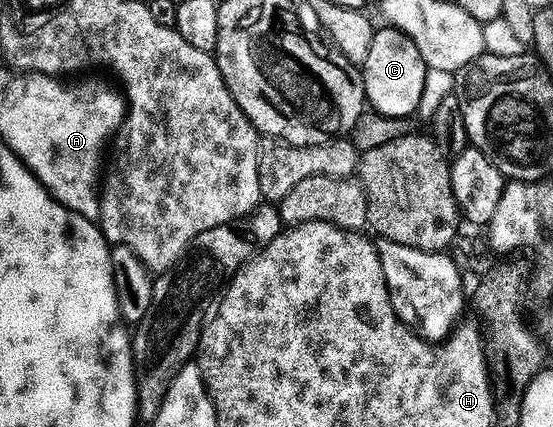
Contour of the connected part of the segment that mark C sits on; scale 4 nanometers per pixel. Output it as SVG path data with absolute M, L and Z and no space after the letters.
M383 27L374 36L369 56L362 68L365 99L371 109L388 118L413 117L422 100L427 67L417 44L395 27Z

